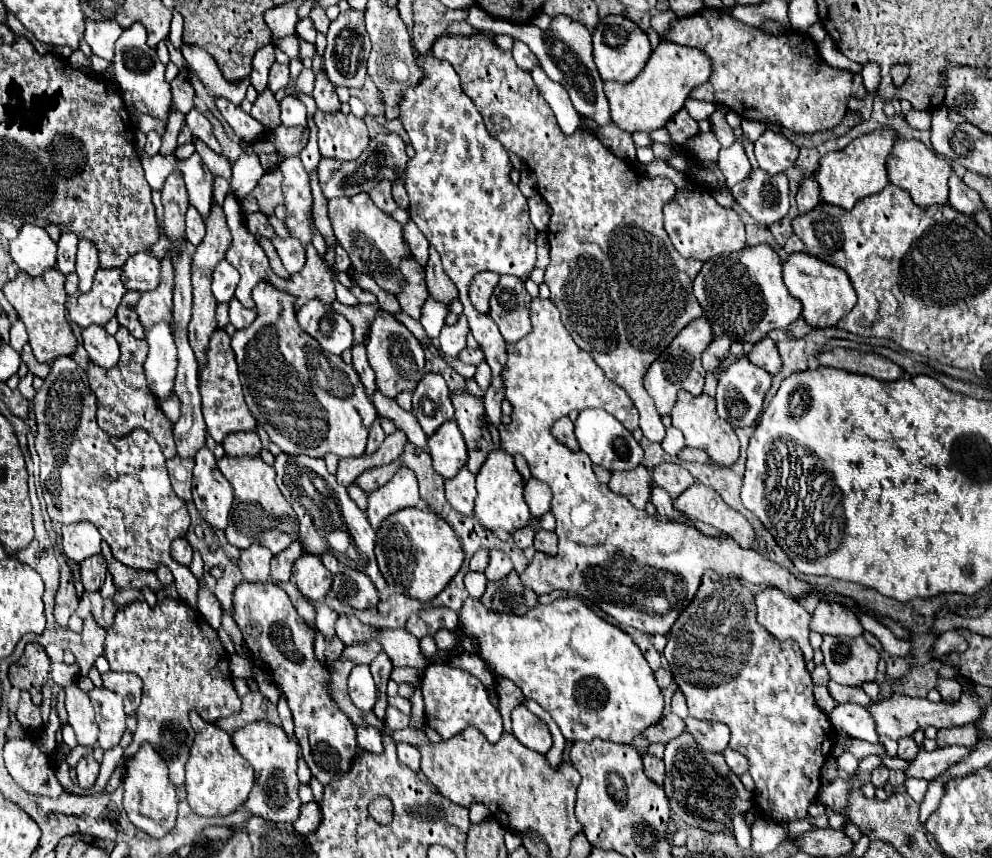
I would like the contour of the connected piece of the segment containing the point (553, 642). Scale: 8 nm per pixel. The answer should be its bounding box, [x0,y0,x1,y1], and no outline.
[458,597,664,743]

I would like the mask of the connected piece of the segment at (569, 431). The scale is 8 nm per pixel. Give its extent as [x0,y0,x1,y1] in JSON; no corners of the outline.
[552,417,578,451]

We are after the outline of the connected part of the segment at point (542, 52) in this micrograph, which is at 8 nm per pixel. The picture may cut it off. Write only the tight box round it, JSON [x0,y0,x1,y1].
[468,7,610,125]

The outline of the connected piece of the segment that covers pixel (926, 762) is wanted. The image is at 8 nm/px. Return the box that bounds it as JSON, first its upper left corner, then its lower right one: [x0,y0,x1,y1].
[904,747,970,779]

